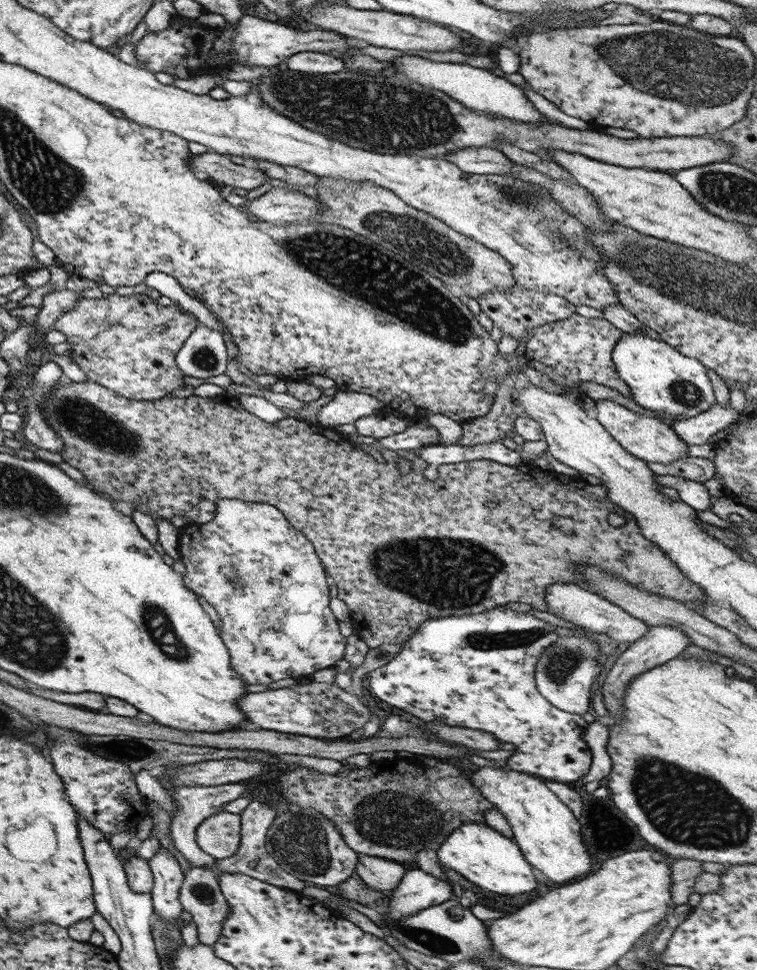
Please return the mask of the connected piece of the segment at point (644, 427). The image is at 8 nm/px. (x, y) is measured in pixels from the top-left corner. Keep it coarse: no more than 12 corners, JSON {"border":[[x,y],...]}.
{"border":[[610,399],[589,401],[595,420],[645,462],[688,456],[671,426]]}

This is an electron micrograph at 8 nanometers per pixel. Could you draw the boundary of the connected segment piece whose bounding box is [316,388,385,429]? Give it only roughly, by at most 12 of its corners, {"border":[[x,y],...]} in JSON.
{"border":[[339,388],[320,406],[323,427],[351,428],[385,405],[372,396]]}

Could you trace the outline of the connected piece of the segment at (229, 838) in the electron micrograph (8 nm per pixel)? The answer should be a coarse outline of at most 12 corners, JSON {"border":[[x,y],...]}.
{"border":[[219,812],[196,826],[203,853],[238,850],[240,817]]}

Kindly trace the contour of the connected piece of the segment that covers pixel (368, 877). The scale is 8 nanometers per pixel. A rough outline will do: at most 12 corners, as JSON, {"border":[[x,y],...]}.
{"border":[[357,854],[354,869],[372,890],[392,891],[407,866]]}

